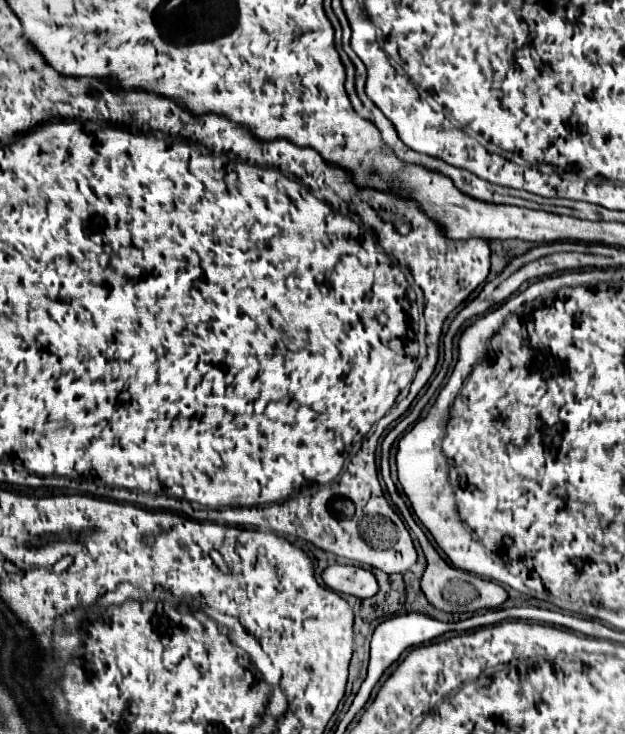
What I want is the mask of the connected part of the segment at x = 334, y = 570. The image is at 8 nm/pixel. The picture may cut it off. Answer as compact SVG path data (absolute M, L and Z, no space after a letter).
M328 566L322 572L326 586L340 594L352 594L356 598L372 598L378 594L378 580L372 570L360 566Z

